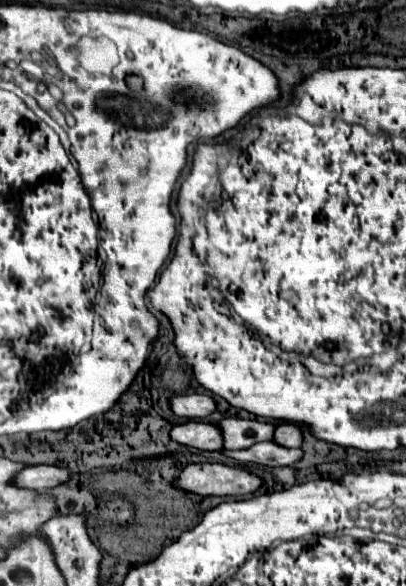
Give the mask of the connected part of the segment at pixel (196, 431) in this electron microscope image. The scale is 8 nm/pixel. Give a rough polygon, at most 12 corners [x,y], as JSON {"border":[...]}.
{"border":[[188,421],[170,431],[180,445],[222,449],[220,429],[206,421]]}

